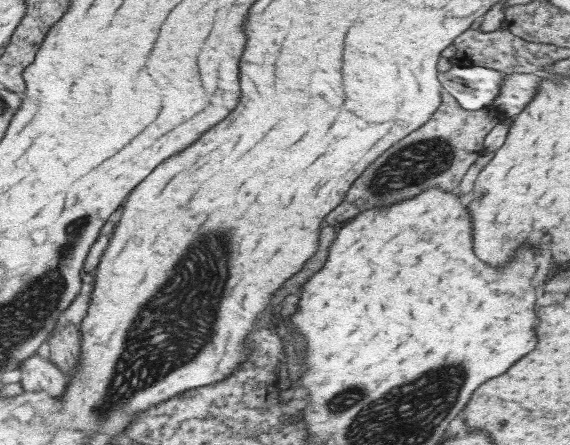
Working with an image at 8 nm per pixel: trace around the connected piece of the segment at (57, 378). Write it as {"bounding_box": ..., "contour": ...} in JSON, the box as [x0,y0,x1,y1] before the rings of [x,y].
{"bounding_box":[17,353,67,397],"contour":[[[38,353],[21,361],[17,369],[23,391],[41,389],[50,397],[61,395],[67,385],[66,377],[51,361],[48,361],[49,358],[42,357]]]}

